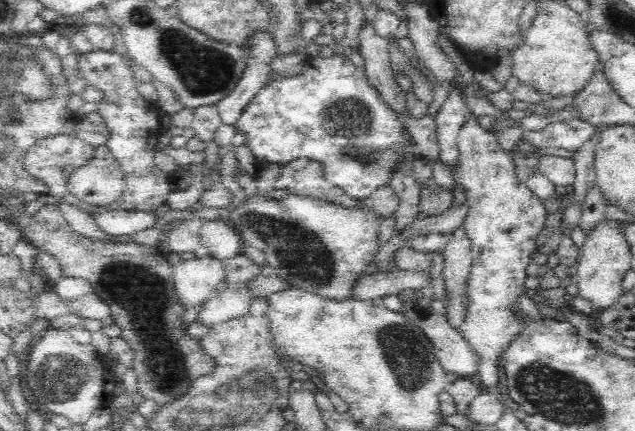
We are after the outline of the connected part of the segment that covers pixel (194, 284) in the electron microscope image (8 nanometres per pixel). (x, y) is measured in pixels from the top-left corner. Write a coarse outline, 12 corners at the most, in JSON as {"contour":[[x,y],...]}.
{"contour":[[206,252],[174,259],[173,287],[183,308],[217,294],[223,263]]}

